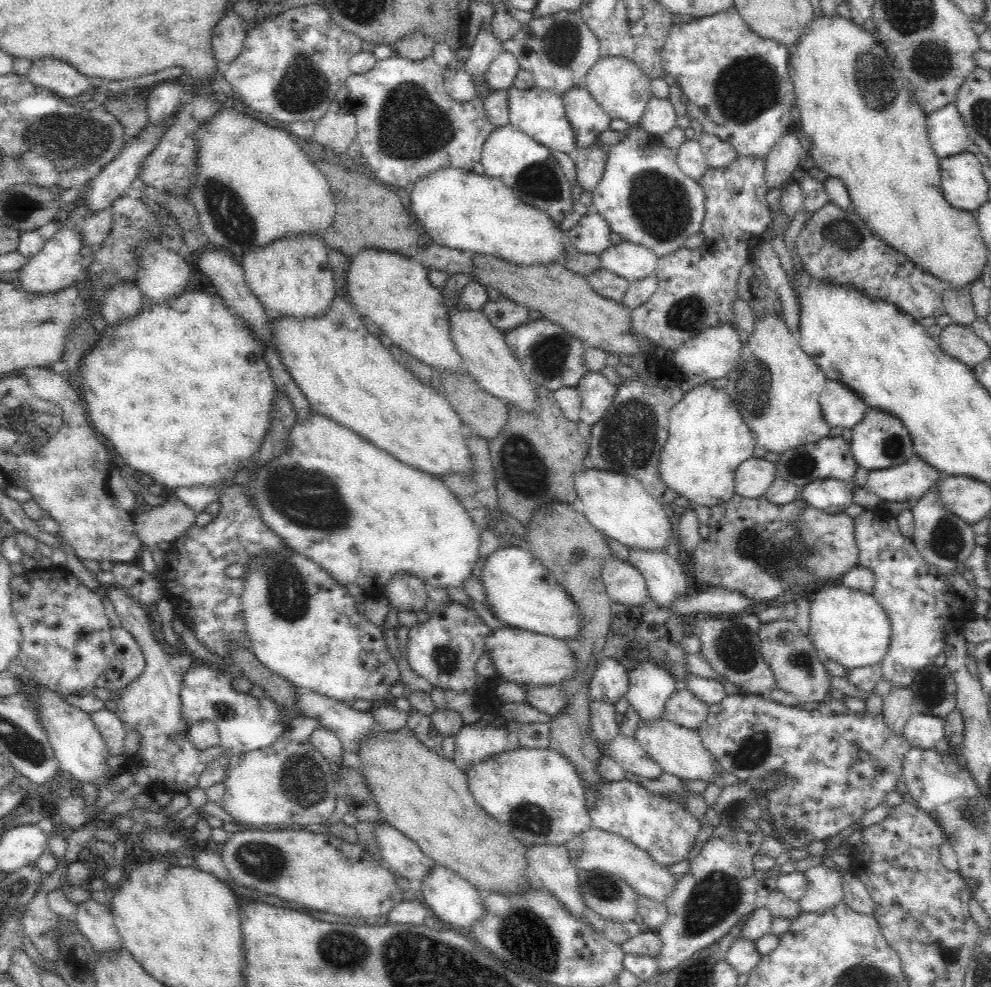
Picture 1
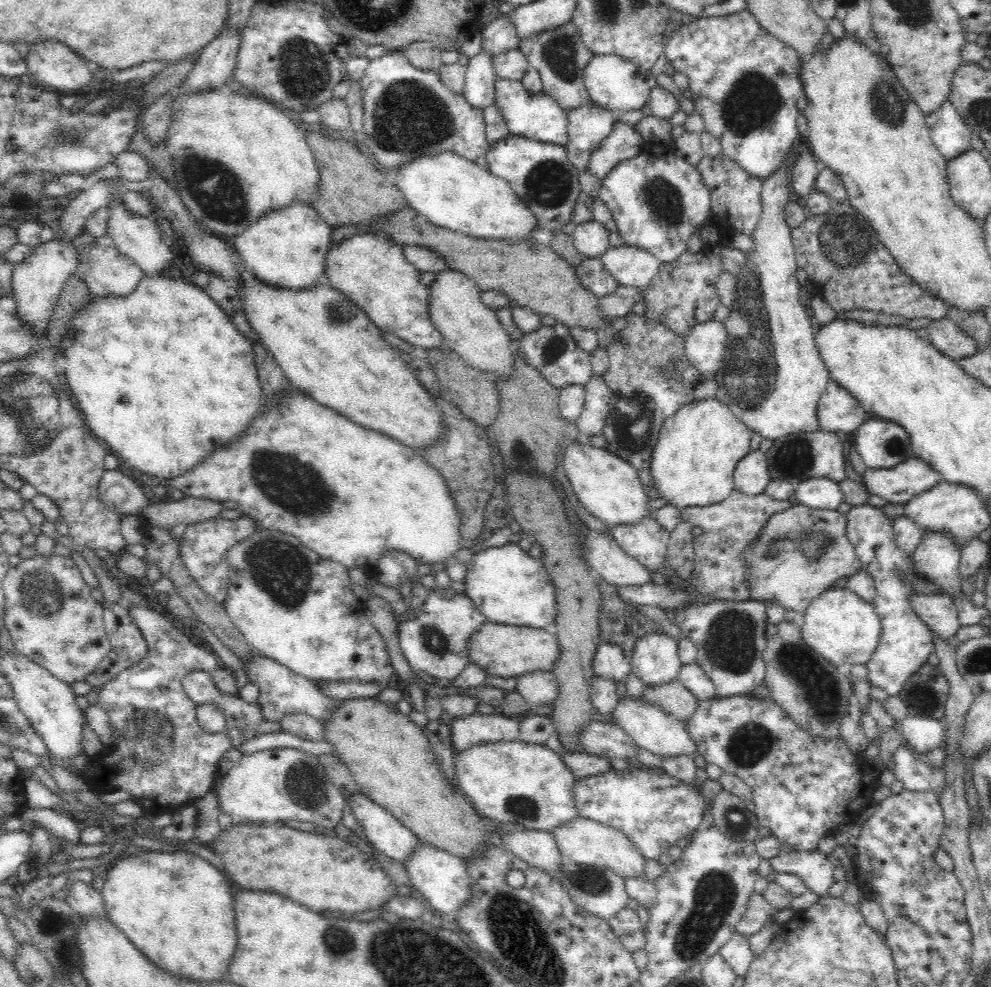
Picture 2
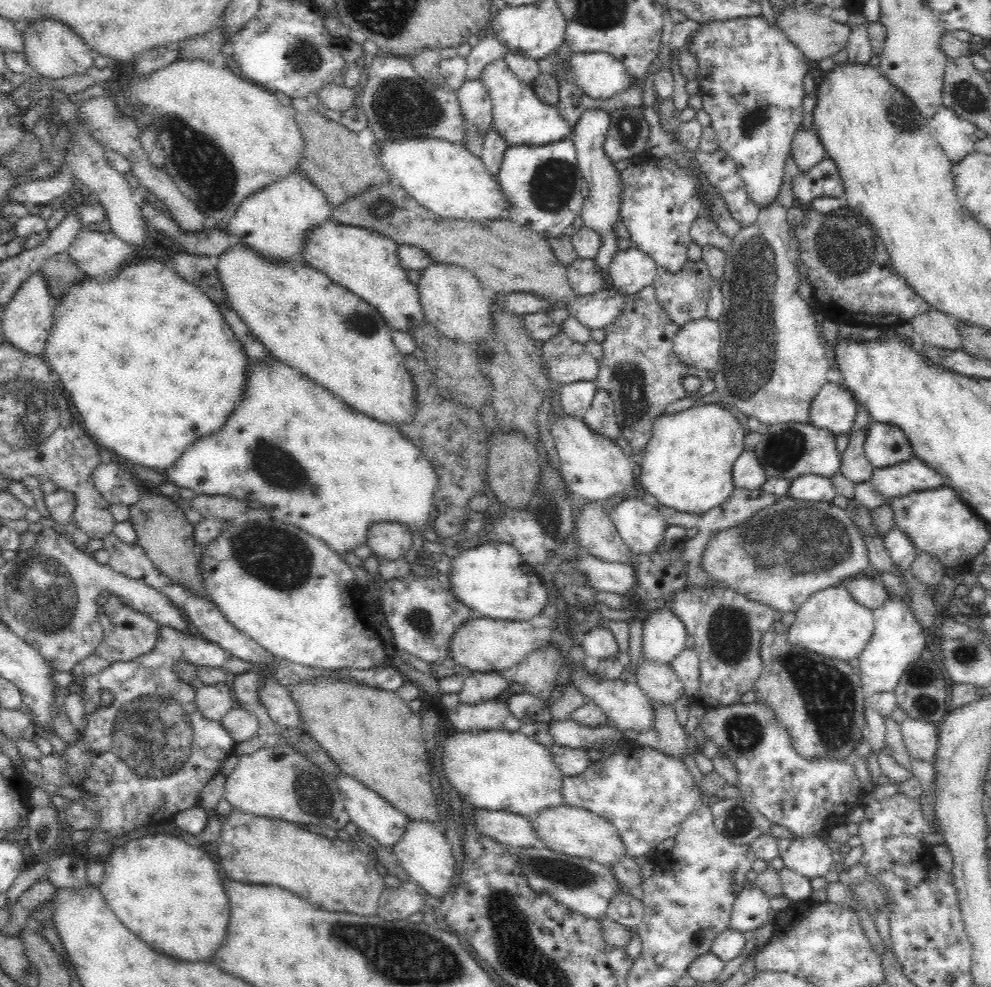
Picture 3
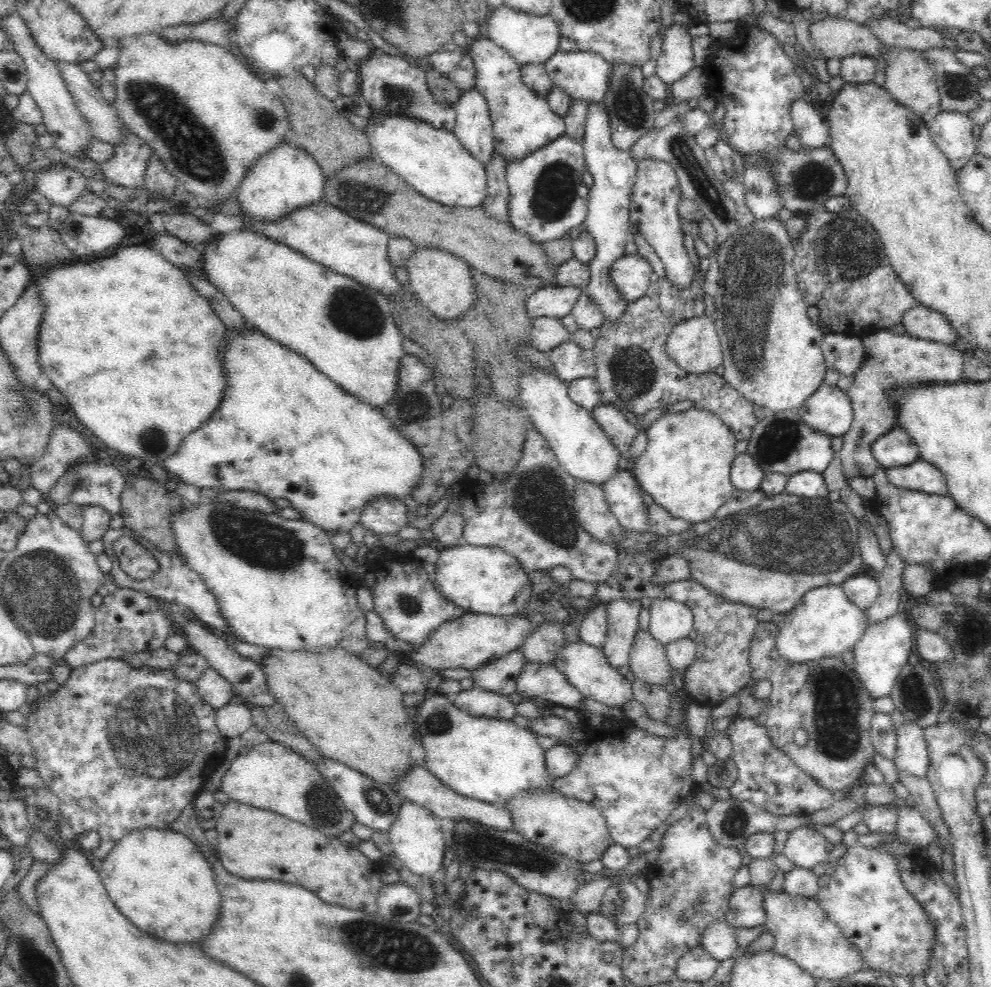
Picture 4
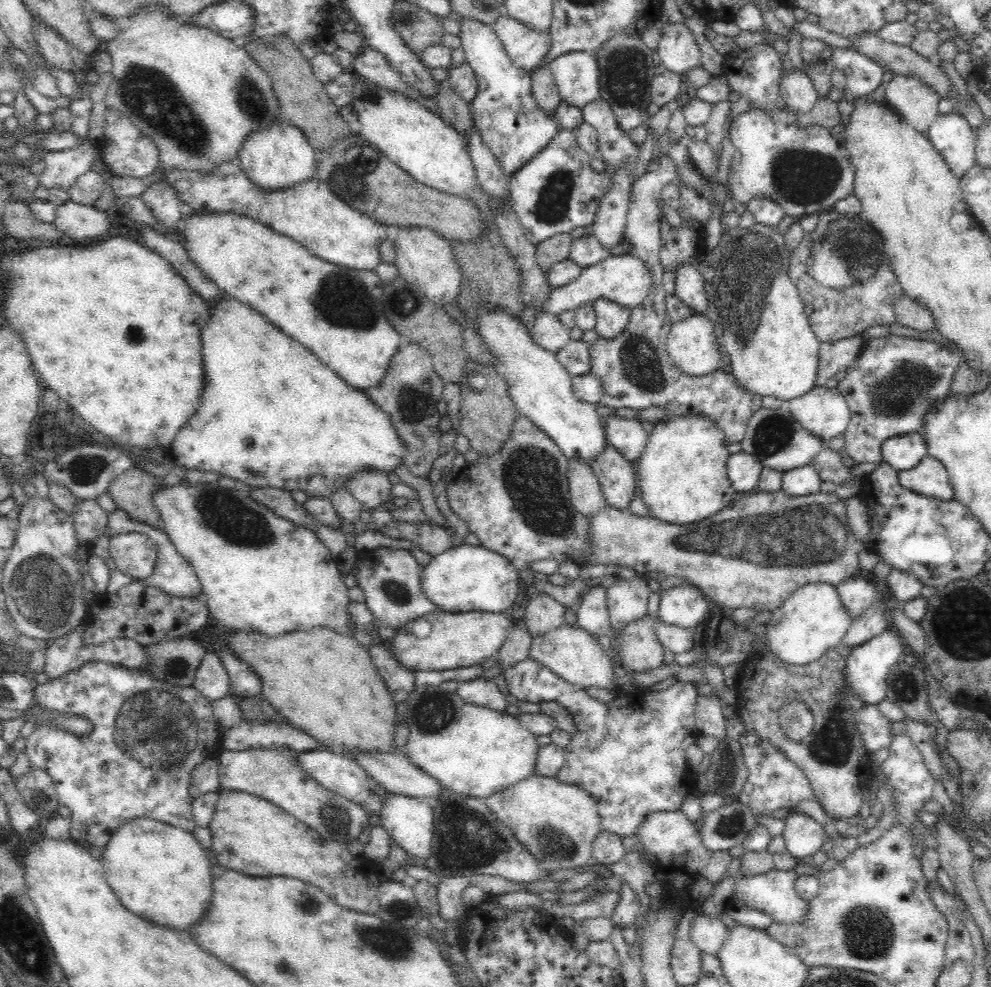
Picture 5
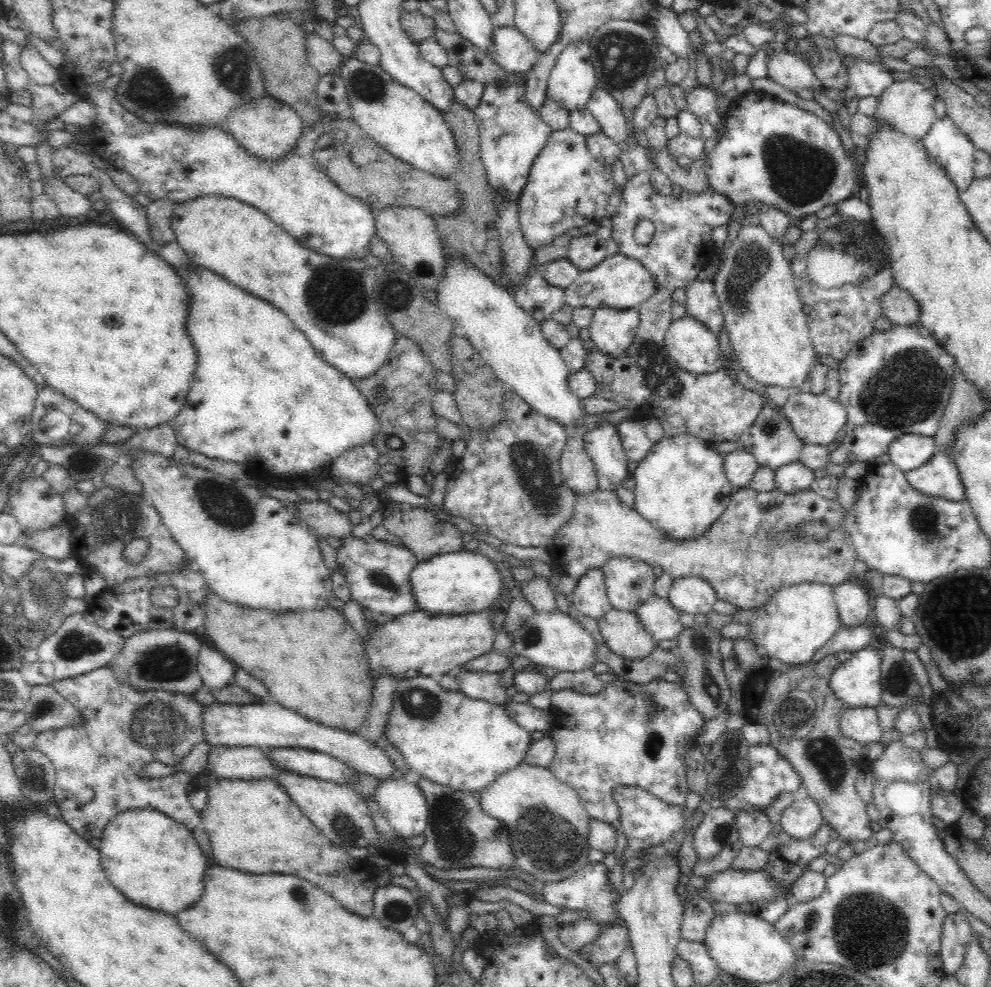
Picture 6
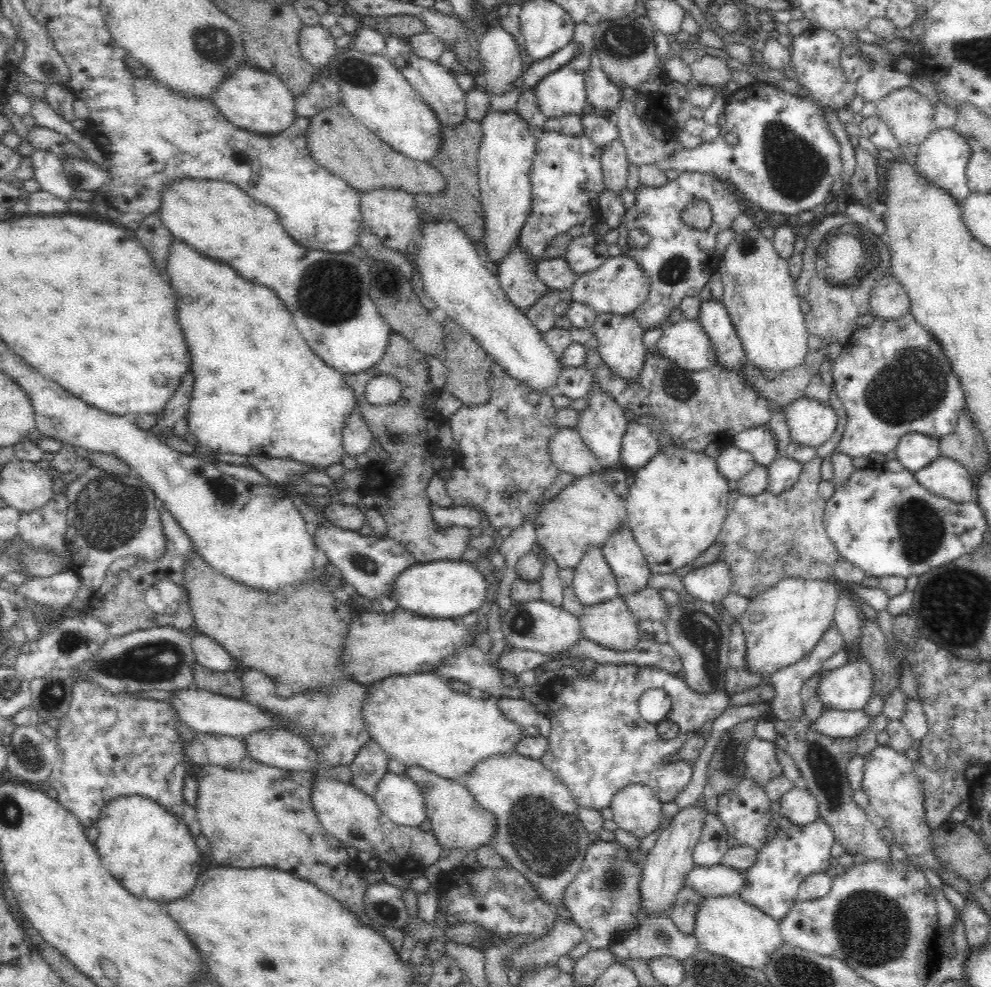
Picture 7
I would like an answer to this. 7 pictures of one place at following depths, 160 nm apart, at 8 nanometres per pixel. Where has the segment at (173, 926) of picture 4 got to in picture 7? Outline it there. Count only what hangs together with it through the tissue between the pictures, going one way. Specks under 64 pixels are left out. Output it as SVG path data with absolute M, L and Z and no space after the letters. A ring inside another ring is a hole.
M128 795L111 800L102 812L96 824L99 836L95 846L108 873L130 894L165 903L184 898L194 888L202 872L202 854L190 829L172 811L150 798Z

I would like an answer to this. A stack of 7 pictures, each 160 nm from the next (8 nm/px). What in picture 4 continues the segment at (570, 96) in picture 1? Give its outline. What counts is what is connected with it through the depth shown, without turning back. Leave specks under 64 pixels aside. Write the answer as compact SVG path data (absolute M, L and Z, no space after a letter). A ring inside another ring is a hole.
M603 102L590 104L585 122L581 146L587 172L593 177L594 184L588 194L584 224L596 242L596 255L589 263L591 277L584 291L599 306L605 320L618 320L624 314L628 301L613 285L610 270L616 260L625 256L624 247L629 235L629 206L632 204L631 195L636 183L637 162L631 158L630 152L621 152L614 147L611 140L609 114Z

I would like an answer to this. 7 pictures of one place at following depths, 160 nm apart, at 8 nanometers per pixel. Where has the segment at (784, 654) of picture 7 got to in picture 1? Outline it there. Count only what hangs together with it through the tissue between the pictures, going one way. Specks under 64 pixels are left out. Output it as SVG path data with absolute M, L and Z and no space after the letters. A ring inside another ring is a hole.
M840 584L819 586L810 593L810 640L830 660L848 669L882 662L892 638L892 624L873 593Z

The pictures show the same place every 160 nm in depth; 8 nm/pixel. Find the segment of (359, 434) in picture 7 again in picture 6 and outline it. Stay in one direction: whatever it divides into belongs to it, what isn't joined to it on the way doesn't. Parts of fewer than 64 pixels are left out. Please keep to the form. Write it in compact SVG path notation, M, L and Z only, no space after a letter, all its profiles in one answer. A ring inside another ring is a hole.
M366 443L347 450L341 457L338 457L332 464L330 477L345 480L358 486L359 484L370 484L369 481L379 476L382 467L378 464L381 454L372 443Z

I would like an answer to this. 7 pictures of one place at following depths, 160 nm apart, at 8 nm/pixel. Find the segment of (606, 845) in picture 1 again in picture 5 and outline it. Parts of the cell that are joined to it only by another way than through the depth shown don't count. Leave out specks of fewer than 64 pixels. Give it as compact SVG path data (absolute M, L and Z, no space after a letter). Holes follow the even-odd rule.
M532 775L503 791L485 798L496 818L509 826L515 837L546 870L576 868L588 864L593 844L602 832L598 804L576 785L564 784L557 777Z

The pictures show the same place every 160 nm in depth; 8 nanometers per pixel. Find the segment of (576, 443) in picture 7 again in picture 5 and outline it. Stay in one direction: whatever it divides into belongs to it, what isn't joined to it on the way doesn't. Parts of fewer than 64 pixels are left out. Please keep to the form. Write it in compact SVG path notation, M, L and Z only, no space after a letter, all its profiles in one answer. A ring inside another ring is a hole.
M570 461L567 475L571 504L580 514L590 518L608 506L598 477L588 463Z

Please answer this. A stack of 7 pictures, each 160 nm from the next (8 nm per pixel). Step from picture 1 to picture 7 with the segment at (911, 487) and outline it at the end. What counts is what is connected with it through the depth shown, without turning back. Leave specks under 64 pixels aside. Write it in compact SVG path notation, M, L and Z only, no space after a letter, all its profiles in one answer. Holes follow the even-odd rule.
M938 456L928 466L917 470L914 478L932 494L951 502L964 504L975 500L975 483L968 469L951 458Z

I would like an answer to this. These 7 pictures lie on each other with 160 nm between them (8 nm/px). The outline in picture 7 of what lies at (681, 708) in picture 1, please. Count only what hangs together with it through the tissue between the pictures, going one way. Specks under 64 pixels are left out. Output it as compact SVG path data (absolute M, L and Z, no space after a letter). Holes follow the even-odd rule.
M623 598L586 606L581 614L583 639L615 652L630 652L640 644L639 620Z

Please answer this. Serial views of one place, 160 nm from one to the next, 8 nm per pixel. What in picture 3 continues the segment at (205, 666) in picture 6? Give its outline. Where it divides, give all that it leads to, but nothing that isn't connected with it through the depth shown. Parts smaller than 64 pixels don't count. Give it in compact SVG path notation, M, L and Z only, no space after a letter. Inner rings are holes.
M229 684L212 686L201 685L194 690L196 706L202 716L212 721L221 722L222 717L233 707L236 701Z

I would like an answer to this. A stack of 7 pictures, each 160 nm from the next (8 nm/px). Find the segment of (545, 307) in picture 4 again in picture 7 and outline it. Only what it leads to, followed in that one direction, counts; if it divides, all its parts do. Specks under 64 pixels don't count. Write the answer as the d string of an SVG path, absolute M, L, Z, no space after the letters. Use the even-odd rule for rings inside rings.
M621 254L609 257L599 268L578 275L569 289L571 301L590 306L597 313L630 314L643 303L649 295L650 279L632 258Z

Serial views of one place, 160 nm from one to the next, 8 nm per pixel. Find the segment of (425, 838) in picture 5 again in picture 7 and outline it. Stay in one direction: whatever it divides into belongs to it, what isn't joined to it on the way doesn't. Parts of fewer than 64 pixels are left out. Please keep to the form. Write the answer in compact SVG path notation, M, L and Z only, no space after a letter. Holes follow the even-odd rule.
M387 772L379 780L373 799L382 813L397 825L418 827L427 819L419 786L405 773Z

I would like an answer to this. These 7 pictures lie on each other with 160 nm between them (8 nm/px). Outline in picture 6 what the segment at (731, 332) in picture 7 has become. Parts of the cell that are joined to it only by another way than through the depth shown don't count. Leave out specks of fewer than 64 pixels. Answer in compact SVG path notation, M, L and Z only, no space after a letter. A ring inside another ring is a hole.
M694 278L684 288L684 295L686 295L684 306L688 315L699 320L715 335L723 330L724 319L722 318L720 303L710 280Z

